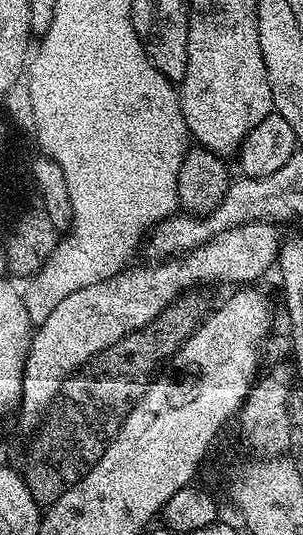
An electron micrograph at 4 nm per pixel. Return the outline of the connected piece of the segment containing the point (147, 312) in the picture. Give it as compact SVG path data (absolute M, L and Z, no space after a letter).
M251 223L249 225L241 225L240 227L232 227L228 231L224 231L220 235L216 235L208 243L204 243L195 249L189 249L188 252L169 259L159 260L157 263L146 263L150 265L142 266L135 264L133 267L127 267L122 272L112 275L112 279L104 279L100 283L92 283L92 287L84 287L81 291L72 291L72 295L68 295L63 301L57 305L52 311L52 315L48 315L48 319L44 319L44 323L37 326L33 330L30 339L30 350L26 356L26 367L22 377L22 399L17 406L16 413L22 416L22 425L31 431L37 430L43 424L44 418L55 408L56 402L59 400L62 392L62 382L68 377L73 377L75 373L79 372L83 367L89 366L93 358L98 354L103 353L108 347L112 347L120 339L124 339L127 333L135 333L137 329L143 329L148 323L152 323L158 318L164 310L178 297L187 291L197 290L199 287L206 287L202 285L214 285L219 281L220 284L230 284L230 287L246 287L251 283L258 283L258 280L265 275L269 269L275 268L278 260L278 250L282 248L284 240L283 234L278 234L279 226L274 223Z

